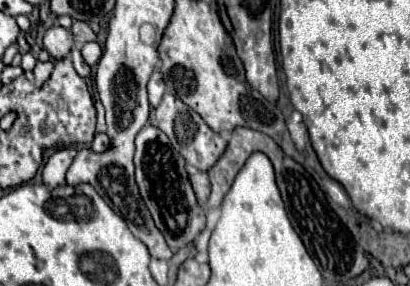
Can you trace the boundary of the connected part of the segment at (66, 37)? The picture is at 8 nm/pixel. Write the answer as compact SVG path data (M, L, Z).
M53 26L47 30L47 34L43 38L43 46L55 60L61 60L61 58L69 56L69 52L73 48L73 36L69 30L65 30L61 26Z

